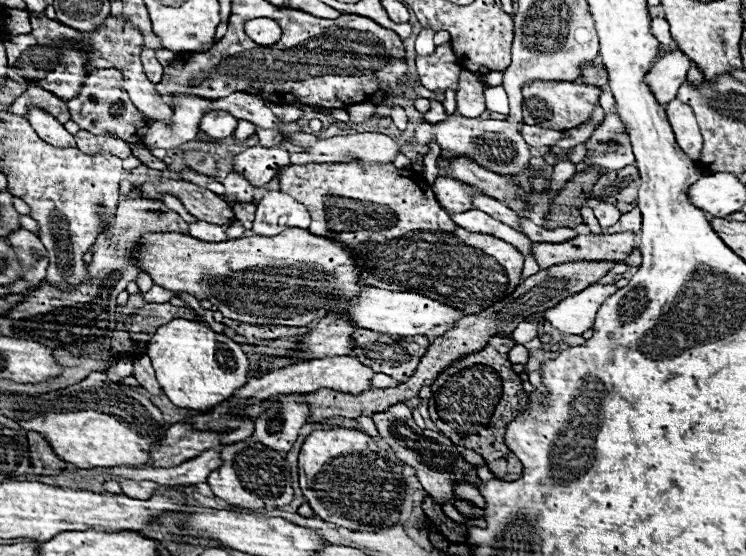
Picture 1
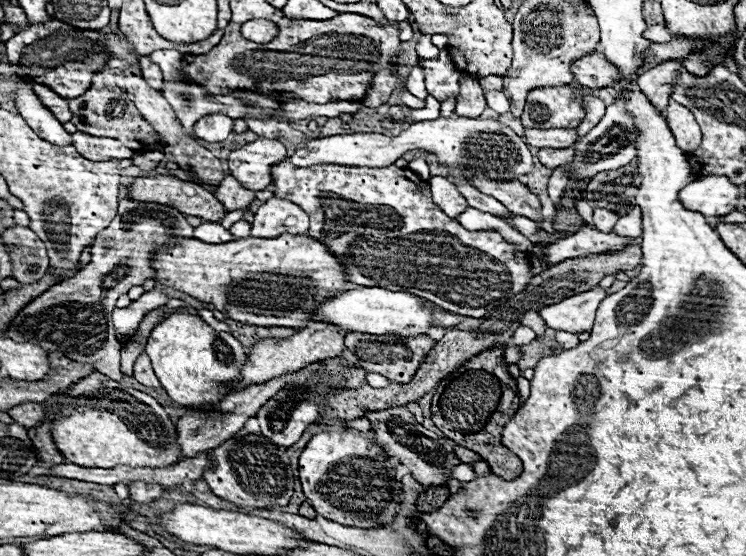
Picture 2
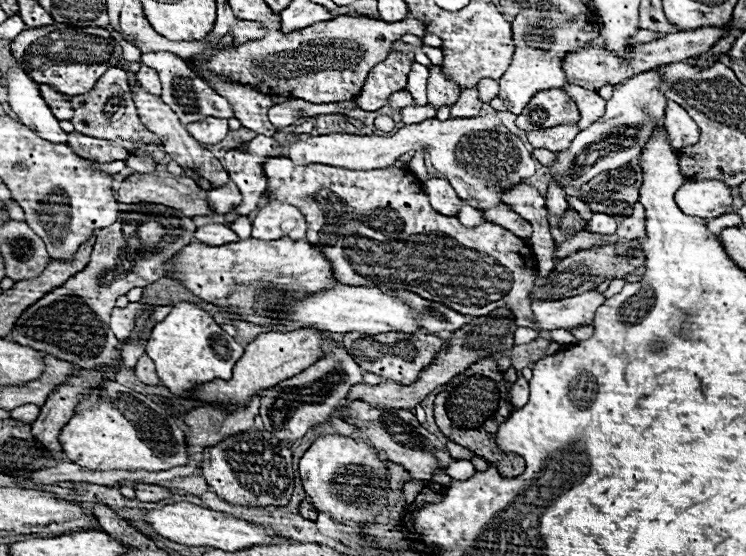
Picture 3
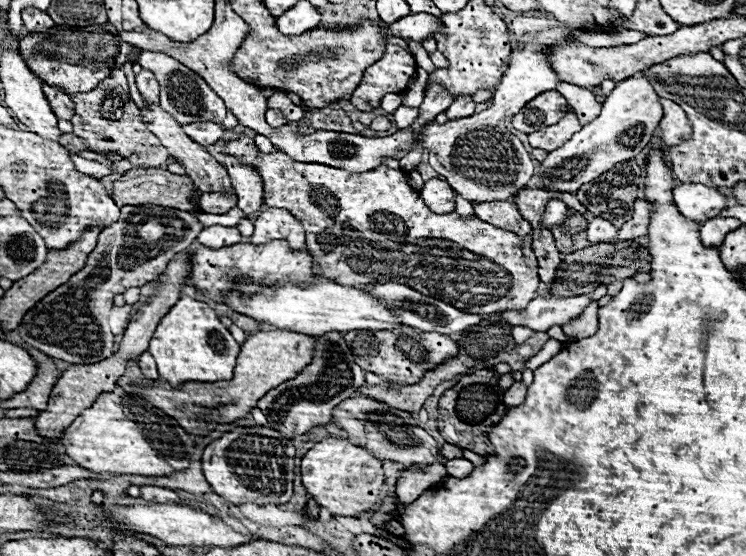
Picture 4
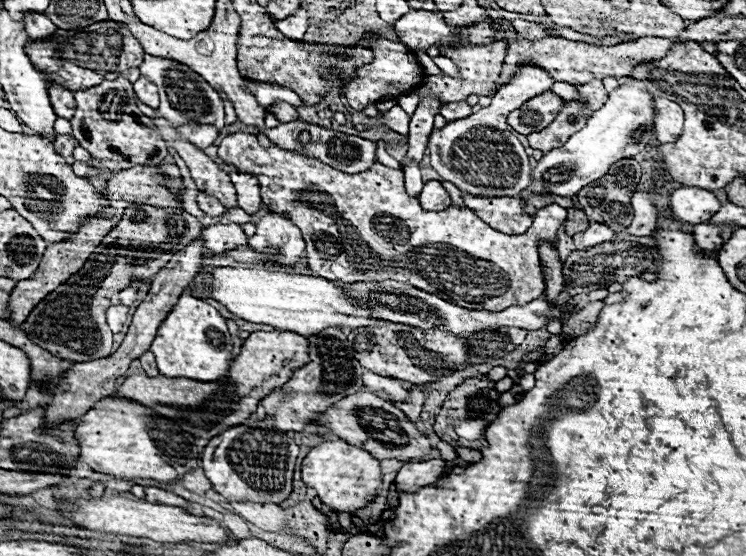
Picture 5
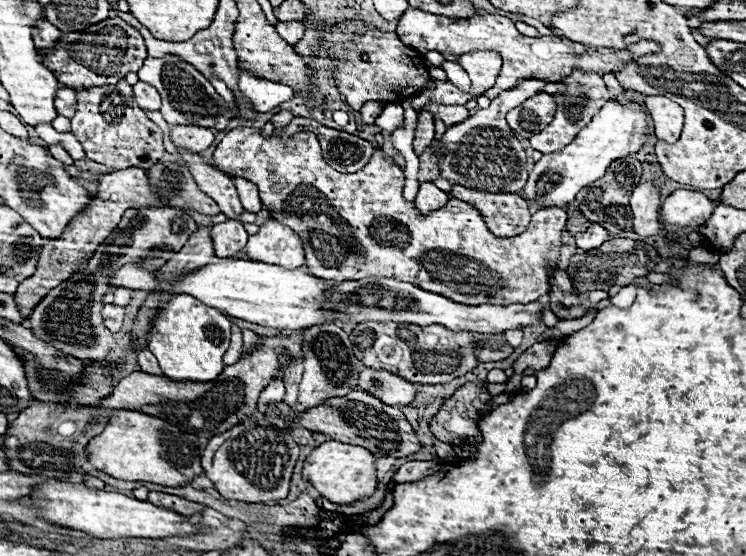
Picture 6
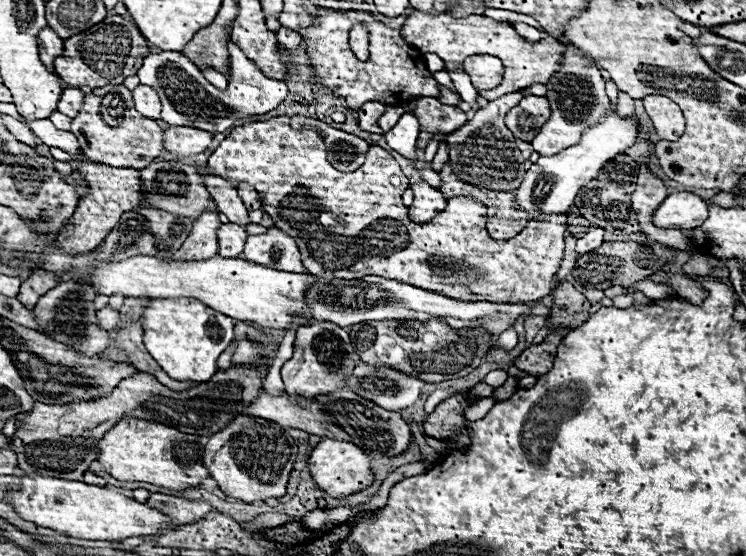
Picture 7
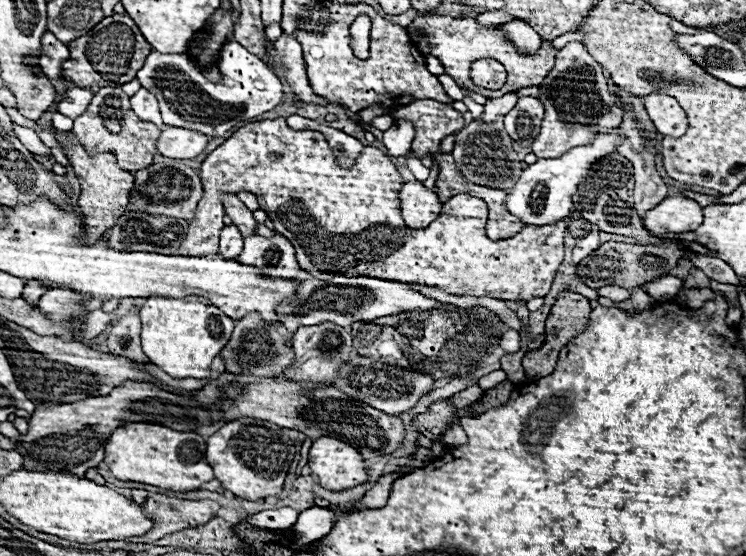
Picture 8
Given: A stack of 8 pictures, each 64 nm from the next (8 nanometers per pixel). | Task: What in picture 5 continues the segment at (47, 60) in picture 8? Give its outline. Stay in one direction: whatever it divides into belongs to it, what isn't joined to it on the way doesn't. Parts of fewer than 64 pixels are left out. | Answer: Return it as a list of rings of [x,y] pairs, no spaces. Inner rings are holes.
[[[40,12],[28,14],[28,18],[24,18],[24,26],[26,26],[28,36],[30,36],[32,40],[46,38],[46,36],[54,34],[54,30],[56,30],[56,26],[52,24],[52,20],[48,20],[46,14],[40,14]]]

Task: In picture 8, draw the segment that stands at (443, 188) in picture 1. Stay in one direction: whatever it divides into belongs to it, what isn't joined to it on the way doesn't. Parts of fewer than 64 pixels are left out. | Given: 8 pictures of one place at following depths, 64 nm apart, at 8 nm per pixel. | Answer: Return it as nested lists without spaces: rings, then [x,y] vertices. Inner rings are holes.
[[[406,182],[400,192],[402,216],[410,228],[424,228],[438,218],[442,210],[440,198],[434,190],[428,190],[422,182]]]

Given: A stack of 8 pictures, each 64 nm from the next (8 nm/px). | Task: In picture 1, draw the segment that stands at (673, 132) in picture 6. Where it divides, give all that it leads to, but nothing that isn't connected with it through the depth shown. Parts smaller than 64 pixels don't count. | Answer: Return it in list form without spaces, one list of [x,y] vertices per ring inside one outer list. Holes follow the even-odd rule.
[[[674,98],[666,106],[666,112],[668,112],[668,120],[674,128],[678,146],[690,156],[692,162],[698,164],[700,162],[700,150],[702,150],[702,136],[700,136],[692,108],[688,104],[684,104],[682,100]]]

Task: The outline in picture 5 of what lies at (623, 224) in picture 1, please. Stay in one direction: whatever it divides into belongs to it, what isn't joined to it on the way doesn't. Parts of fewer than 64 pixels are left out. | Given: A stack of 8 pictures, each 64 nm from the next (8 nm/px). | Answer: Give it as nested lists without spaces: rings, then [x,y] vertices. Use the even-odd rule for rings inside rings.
[[[636,192],[632,196],[632,208],[634,208],[634,220],[626,228],[632,236],[650,236],[656,228],[658,208],[654,206],[652,192]]]

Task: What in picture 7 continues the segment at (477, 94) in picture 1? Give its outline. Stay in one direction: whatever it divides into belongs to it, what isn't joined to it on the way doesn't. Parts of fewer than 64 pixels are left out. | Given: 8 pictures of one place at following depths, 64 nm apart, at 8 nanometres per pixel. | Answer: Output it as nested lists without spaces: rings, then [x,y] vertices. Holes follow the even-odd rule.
[[[420,98],[418,106],[412,110],[414,116],[420,120],[420,138],[416,148],[424,150],[436,132],[450,134],[468,122],[466,112],[458,106],[440,104],[436,98]]]

